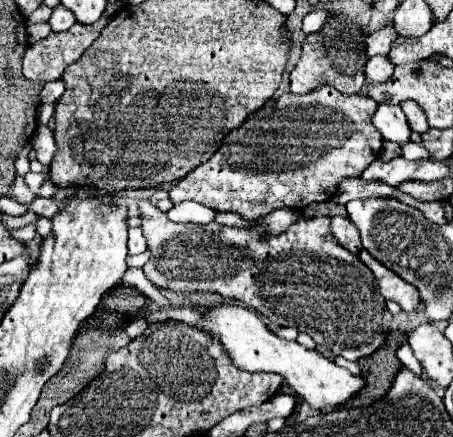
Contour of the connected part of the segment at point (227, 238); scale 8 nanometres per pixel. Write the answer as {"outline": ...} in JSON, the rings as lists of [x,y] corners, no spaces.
{"outline":[[[148,200],[140,202],[142,228],[152,250],[152,258],[144,264],[146,278],[158,286],[184,294],[216,292],[226,300],[240,300],[246,308],[254,308],[262,316],[270,318],[276,326],[292,326],[306,332],[316,340],[318,352],[326,358],[344,356],[346,360],[360,360],[376,352],[390,332],[392,316],[386,310],[386,300],[378,294],[376,278],[364,262],[354,254],[348,254],[328,230],[328,216],[302,218],[286,232],[272,238],[260,238],[258,230],[230,228],[216,222],[210,224],[178,224],[170,222],[164,212],[152,206]]]}

